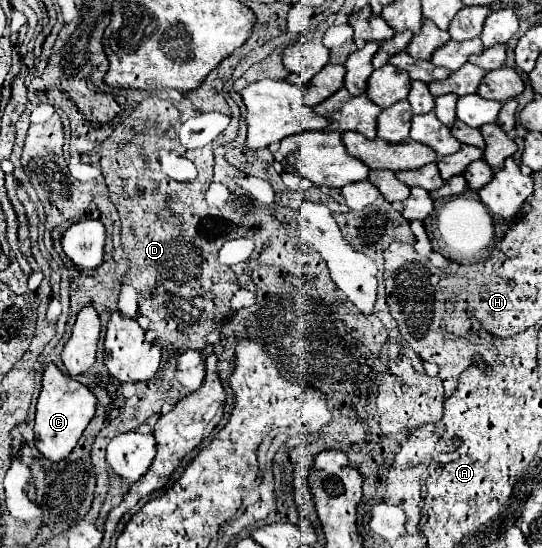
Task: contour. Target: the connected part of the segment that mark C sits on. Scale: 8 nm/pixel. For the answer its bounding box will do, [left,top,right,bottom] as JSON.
[34,363,98,461]

